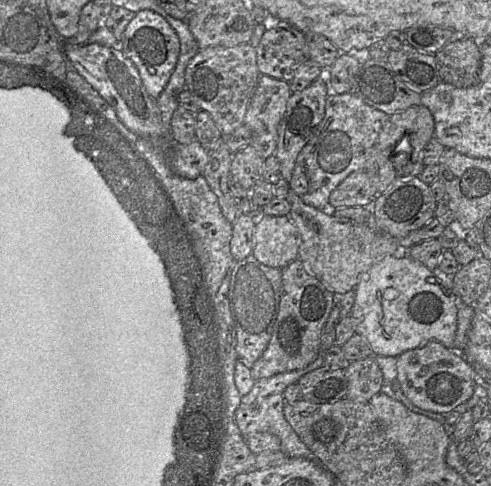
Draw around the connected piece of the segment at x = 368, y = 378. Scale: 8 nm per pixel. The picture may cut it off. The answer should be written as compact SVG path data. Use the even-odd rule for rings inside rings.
M375 357L350 362L345 369L348 381L346 398L360 403L369 403L380 392L384 382L383 374Z

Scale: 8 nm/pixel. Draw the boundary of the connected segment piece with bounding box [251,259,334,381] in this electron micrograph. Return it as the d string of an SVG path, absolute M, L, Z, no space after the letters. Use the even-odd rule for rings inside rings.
M300 259L282 270L279 312L265 351L251 368L256 380L279 373L303 369L317 357L325 323L333 308L333 293L310 274Z

